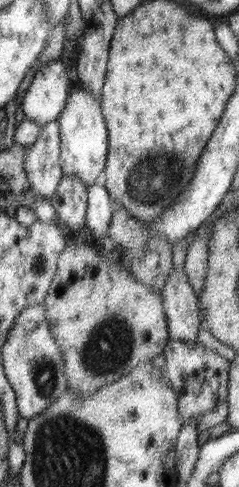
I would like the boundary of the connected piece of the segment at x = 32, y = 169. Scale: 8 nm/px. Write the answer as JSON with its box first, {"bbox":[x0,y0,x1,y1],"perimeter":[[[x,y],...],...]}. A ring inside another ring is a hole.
{"bbox":[24,121,64,198],"perimeter":[[[57,121],[46,124],[38,141],[29,146],[24,160],[24,171],[32,182],[38,198],[50,198],[64,177],[61,160],[61,129]]]}

